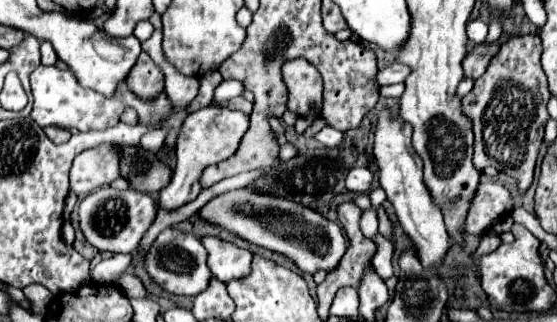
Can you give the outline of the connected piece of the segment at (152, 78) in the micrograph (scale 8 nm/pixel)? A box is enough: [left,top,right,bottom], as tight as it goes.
[126,53,164,97]

